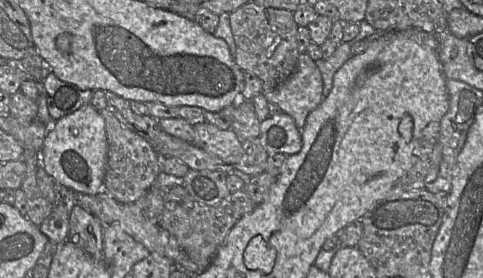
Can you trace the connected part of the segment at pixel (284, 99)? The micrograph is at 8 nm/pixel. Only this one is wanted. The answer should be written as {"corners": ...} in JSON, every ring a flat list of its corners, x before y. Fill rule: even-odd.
{"corners":[[306,52,299,54,297,66,288,79,263,94,268,102,290,115,299,129,304,127,308,114,325,98,320,70]]}

